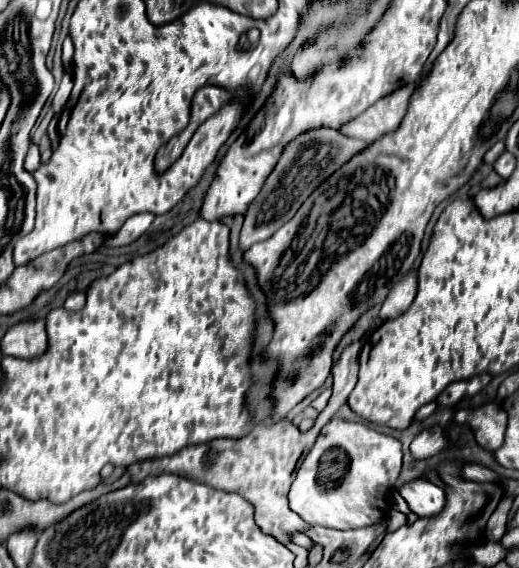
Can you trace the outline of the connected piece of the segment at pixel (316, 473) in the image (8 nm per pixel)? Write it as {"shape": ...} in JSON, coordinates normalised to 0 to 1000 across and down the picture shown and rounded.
{"shape":[[[638,738],[611,766],[595,801],[557,864],[557,893],[588,917],[638,931],[692,931],[734,917],[750,896],[750,868],[765,847],[776,820],[775,782],[761,769],[738,766],[699,745]]]}

